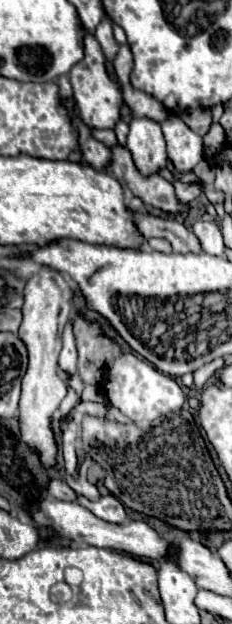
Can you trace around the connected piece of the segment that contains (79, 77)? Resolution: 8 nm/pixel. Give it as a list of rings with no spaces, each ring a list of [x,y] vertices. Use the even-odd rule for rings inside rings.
[[[85,35],[85,41],[83,43],[85,43],[85,57],[69,73],[71,87],[73,87],[75,107],[79,111],[81,121],[89,129],[113,129],[115,123],[119,121],[119,111],[121,111],[121,105],[123,105],[123,89],[121,89],[121,83],[113,81],[107,75],[105,57],[103,57],[103,51],[99,47],[99,41],[93,35]]]

